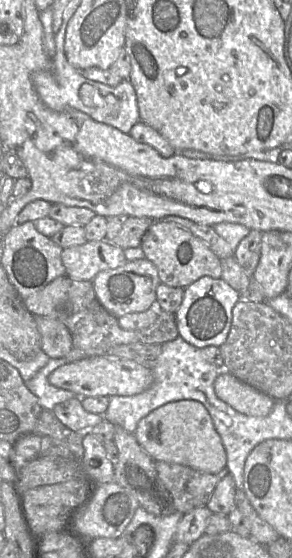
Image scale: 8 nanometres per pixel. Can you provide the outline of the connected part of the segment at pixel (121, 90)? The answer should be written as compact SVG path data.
M61 26L54 34L55 55L51 59L50 68L37 71L32 75L32 82L38 96L53 110L76 109L97 122L113 126L123 133L129 133L140 119L133 85L129 80L122 80L117 86L109 86L85 78L80 70L74 68L66 58L65 32L66 26Z

